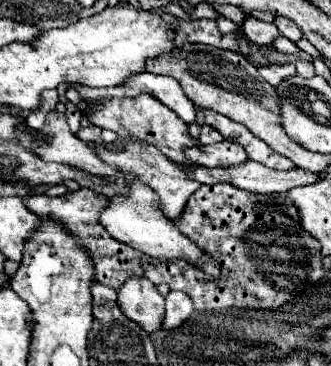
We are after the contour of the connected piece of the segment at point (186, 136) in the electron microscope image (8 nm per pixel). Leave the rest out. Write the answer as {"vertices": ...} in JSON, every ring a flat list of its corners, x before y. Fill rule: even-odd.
{"vertices":[[141,94,137,98,111,98,107,104,99,106,97,112,89,114,91,124,103,128,103,130,113,130,121,138,133,138,133,140,145,140,153,146,157,146,165,156,169,156,175,164,181,164,183,168,195,168,191,160,183,154,185,148,193,148,193,144,199,144,191,134,187,124,175,114,169,112,167,106,163,106,159,100,155,100,149,94]]}

